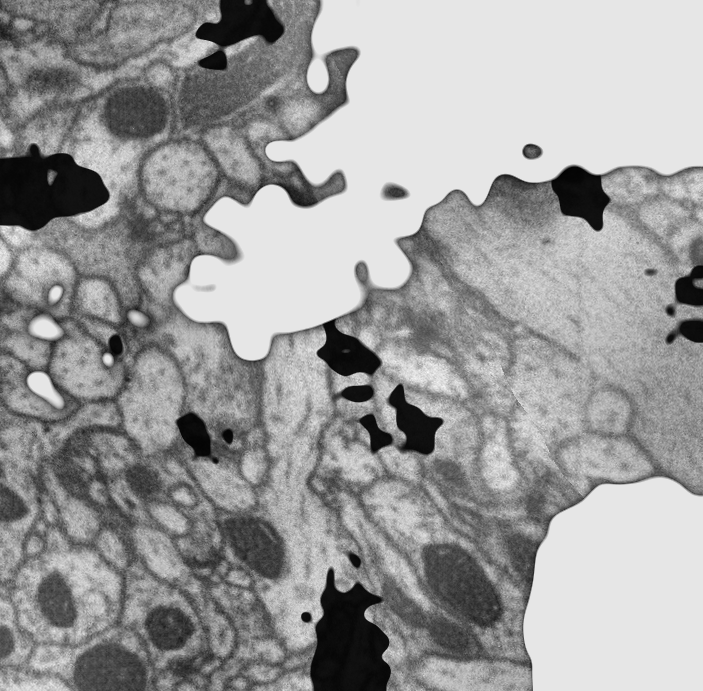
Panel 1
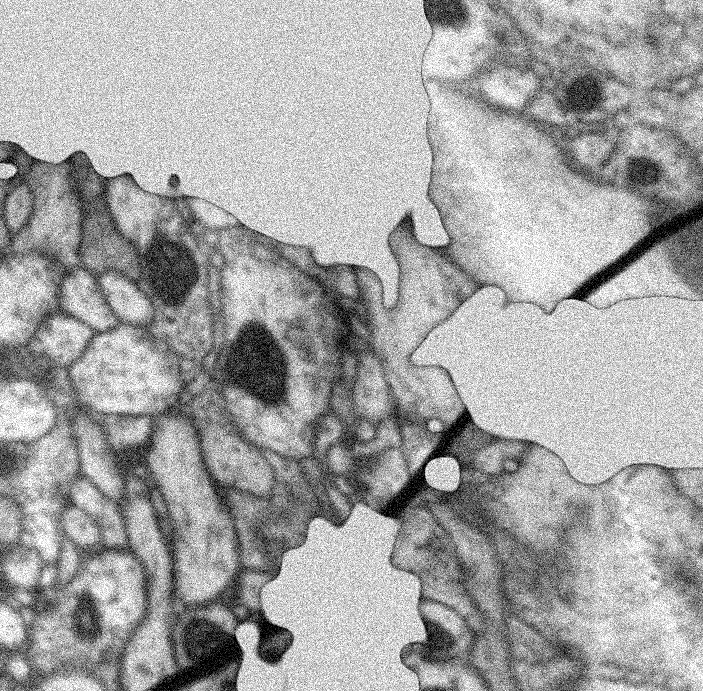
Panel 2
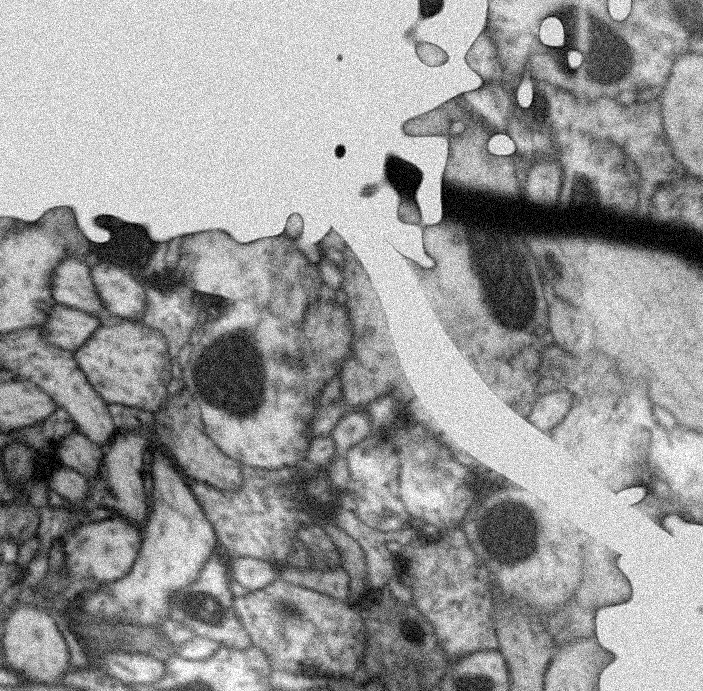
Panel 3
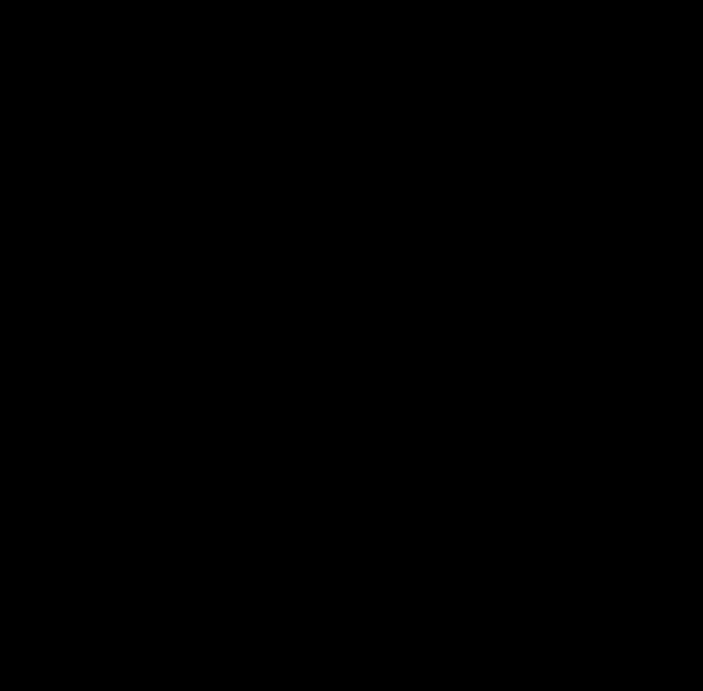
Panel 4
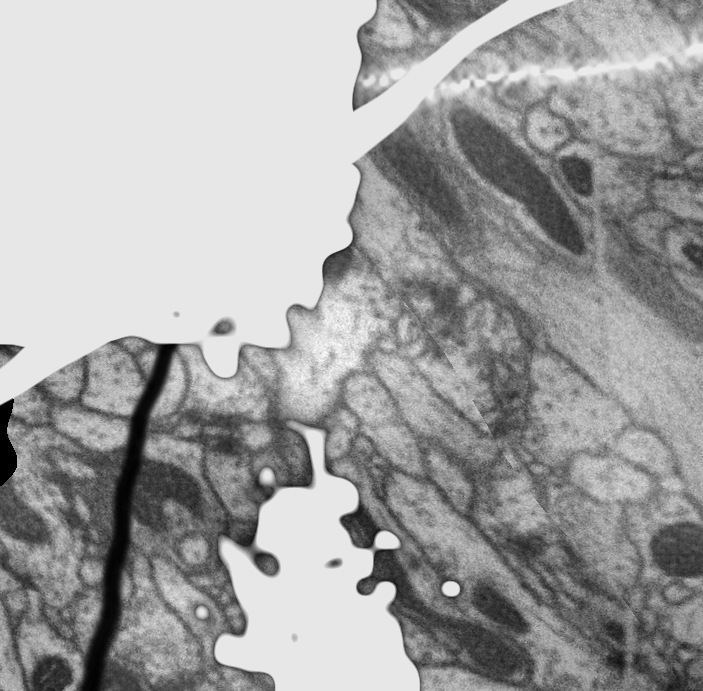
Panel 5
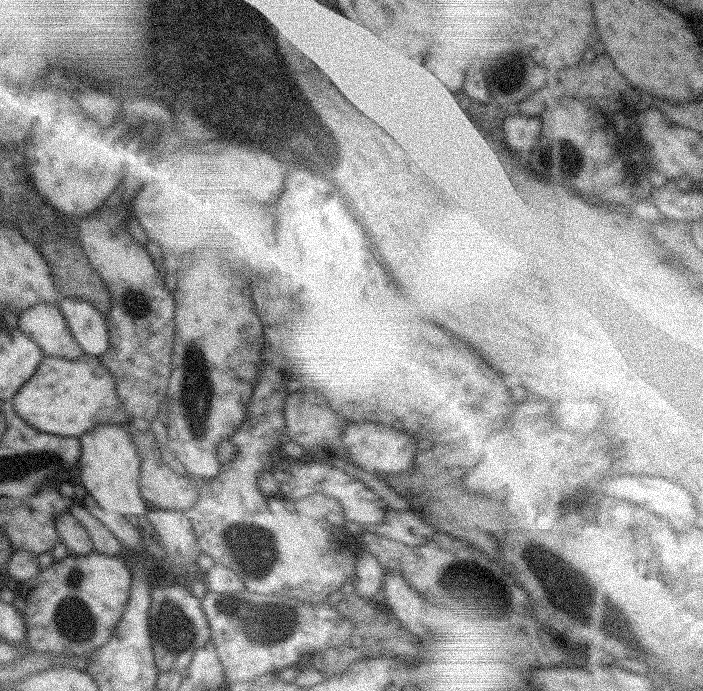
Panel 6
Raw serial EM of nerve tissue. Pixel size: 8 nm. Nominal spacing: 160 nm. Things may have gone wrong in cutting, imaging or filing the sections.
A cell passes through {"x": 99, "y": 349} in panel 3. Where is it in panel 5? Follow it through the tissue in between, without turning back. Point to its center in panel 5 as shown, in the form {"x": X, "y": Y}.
{"x": 117, "y": 388}

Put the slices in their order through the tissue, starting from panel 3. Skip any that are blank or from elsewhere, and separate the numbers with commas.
3, 2, 6, 1, 5

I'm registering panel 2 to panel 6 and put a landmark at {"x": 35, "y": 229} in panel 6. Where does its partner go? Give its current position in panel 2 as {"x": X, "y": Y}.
{"x": 76, "y": 208}

